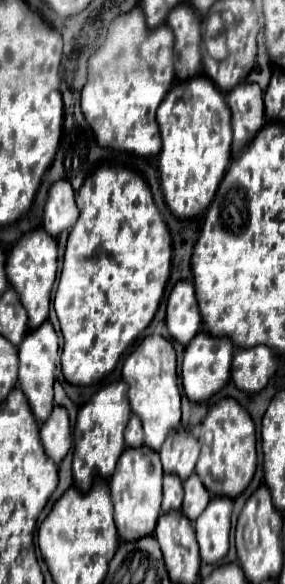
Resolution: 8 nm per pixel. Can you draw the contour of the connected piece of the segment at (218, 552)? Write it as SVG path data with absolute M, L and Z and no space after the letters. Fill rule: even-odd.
M213 497L205 511L195 521L195 535L201 549L203 563L217 563L229 551L231 531L231 509L229 497Z

